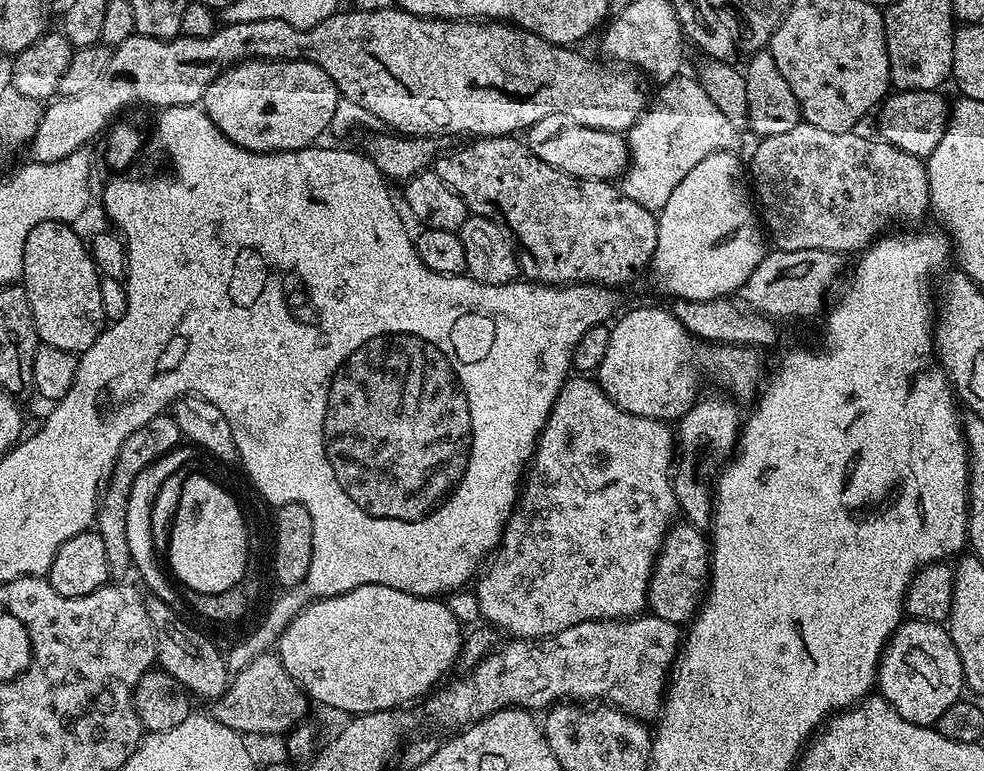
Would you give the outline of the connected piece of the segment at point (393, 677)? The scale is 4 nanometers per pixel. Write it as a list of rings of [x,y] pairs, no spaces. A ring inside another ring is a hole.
[[[377,584],[358,586],[341,596],[331,596],[325,600],[313,600],[305,604],[303,610],[290,622],[290,626],[286,626],[286,630],[280,635],[278,641],[278,655],[282,666],[286,670],[286,674],[290,674],[293,682],[303,688],[305,696],[311,698],[315,703],[317,700],[318,703],[325,704],[328,708],[337,708],[340,712],[348,712],[347,714],[396,710],[401,706],[411,705],[408,704],[411,700],[418,699],[417,701],[419,701],[421,698],[427,697],[441,683],[439,680],[452,667],[457,667],[461,651],[462,625],[454,618],[454,614],[450,614],[447,603],[443,599],[406,594],[402,590],[394,590],[390,586],[378,586]]]

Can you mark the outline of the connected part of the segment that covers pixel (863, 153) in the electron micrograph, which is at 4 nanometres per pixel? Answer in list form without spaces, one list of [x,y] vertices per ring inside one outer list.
[[[803,122],[794,126],[792,130],[786,132],[786,134],[774,134],[773,136],[765,136],[759,141],[760,145],[752,152],[752,168],[750,164],[750,187],[754,193],[755,203],[758,205],[758,211],[760,214],[761,221],[766,229],[767,235],[770,237],[777,249],[781,252],[793,252],[794,250],[826,250],[827,252],[838,252],[841,254],[849,254],[848,252],[853,252],[853,254],[859,253],[861,250],[868,247],[869,244],[875,244],[881,236],[885,235],[889,231],[888,228],[891,224],[916,224],[924,215],[929,215],[930,205],[932,203],[932,191],[928,185],[928,166],[927,163],[921,157],[915,156],[914,154],[906,154],[906,150],[898,150],[898,146],[893,144],[887,144],[882,138],[875,138],[876,140],[871,140],[868,136],[859,136],[859,131],[853,130],[851,132],[835,132],[834,130],[818,130],[818,126],[810,126]]]

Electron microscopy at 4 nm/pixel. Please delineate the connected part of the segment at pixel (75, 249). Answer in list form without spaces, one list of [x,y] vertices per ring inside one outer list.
[[[51,220],[30,230],[26,238],[22,283],[26,298],[30,298],[30,310],[34,310],[41,344],[79,354],[99,338],[106,321],[100,289],[102,277],[92,261],[89,245],[74,229],[72,224]]]

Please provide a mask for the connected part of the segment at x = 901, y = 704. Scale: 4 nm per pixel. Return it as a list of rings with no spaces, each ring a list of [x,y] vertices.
[[[911,618],[901,622],[880,655],[876,683],[879,695],[887,700],[890,707],[898,710],[906,722],[935,725],[936,720],[946,714],[946,709],[961,699],[966,688],[962,662],[958,658],[958,650],[954,650],[947,627]]]

